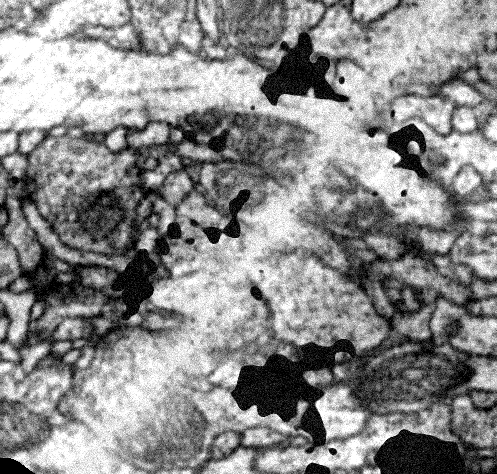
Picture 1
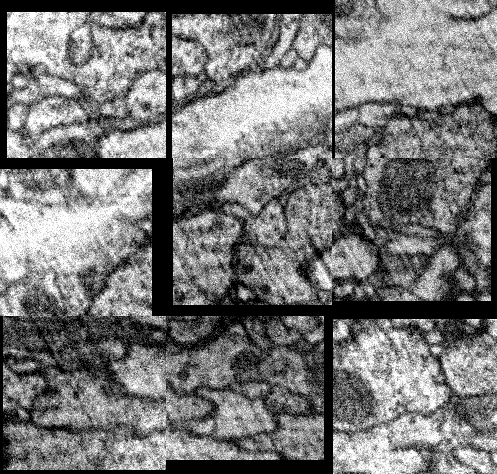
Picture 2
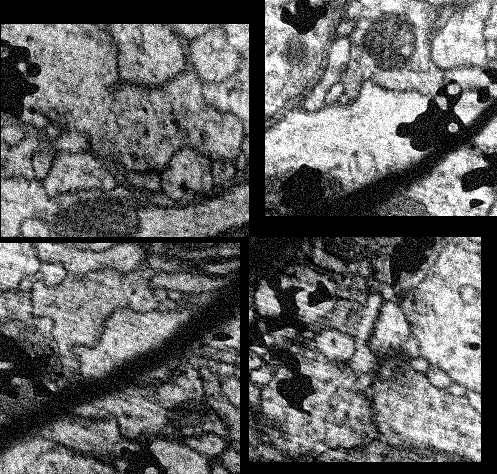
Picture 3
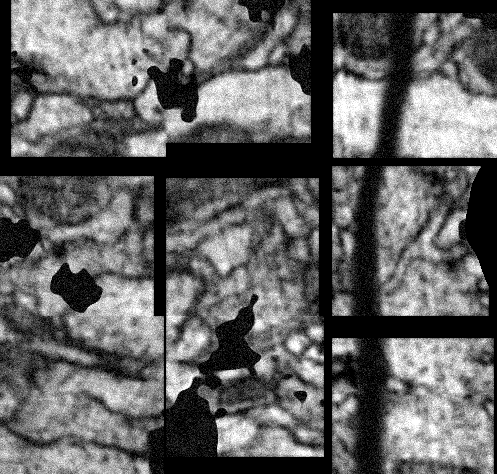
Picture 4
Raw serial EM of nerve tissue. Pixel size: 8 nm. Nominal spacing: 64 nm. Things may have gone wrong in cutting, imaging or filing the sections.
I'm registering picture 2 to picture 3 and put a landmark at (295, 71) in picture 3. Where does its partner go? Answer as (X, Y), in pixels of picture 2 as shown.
(245, 40)

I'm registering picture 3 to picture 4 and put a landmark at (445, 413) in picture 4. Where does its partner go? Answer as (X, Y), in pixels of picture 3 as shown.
(432, 400)

